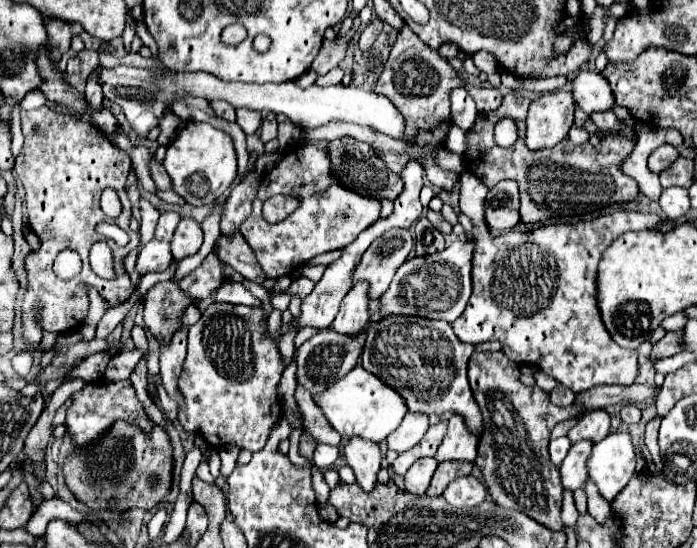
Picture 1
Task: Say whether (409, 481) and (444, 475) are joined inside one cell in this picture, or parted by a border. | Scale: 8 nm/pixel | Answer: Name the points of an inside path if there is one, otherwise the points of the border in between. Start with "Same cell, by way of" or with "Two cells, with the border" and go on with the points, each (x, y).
Two cells, with the border (426, 494), (426, 491), (430, 486), (432, 477), (434, 476), (434, 473), (436, 472), (436, 469), (438, 468), (439, 464)

